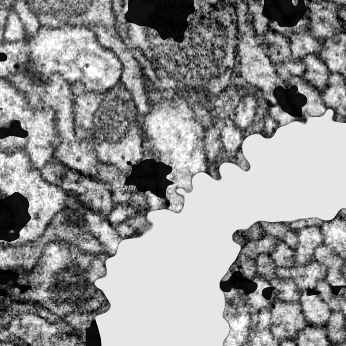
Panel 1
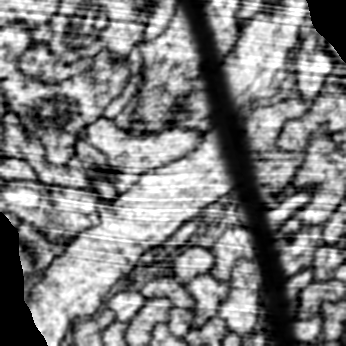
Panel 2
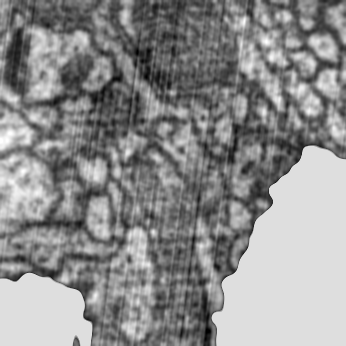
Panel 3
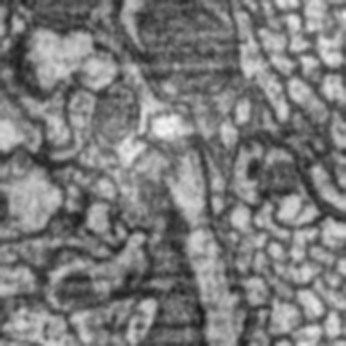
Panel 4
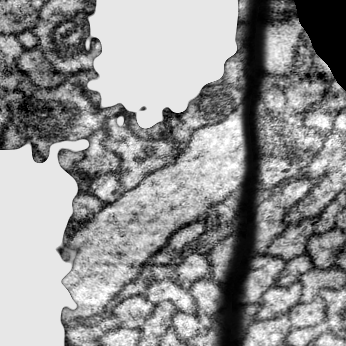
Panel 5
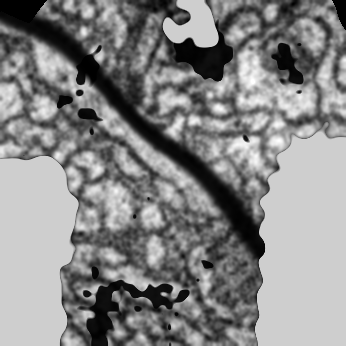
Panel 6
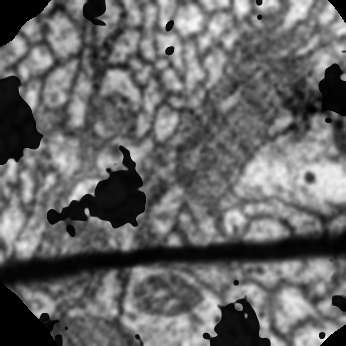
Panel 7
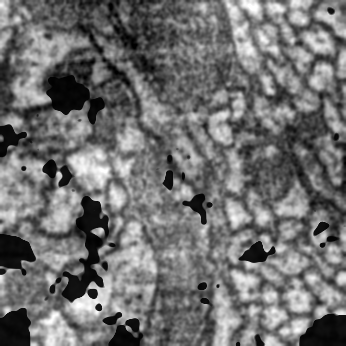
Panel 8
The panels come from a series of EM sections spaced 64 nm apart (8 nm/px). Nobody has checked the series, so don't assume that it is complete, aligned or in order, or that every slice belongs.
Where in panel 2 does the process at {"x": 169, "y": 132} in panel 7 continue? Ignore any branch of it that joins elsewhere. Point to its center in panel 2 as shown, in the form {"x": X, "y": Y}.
{"x": 196, "y": 262}

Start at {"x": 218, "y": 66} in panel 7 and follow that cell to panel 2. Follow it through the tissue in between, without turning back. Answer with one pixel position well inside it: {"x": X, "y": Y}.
{"x": 126, "y": 305}

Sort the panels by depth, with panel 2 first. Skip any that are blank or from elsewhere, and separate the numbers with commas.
2, 5, 6, 1, 4, 3, 8, 7

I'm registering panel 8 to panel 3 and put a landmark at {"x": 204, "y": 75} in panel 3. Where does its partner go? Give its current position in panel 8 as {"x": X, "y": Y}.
{"x": 204, "y": 75}

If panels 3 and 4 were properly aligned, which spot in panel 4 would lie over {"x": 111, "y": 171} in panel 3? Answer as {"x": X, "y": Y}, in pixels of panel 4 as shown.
{"x": 111, "y": 171}

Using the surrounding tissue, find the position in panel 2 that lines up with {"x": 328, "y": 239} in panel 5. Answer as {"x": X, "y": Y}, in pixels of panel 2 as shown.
{"x": 338, "y": 241}

